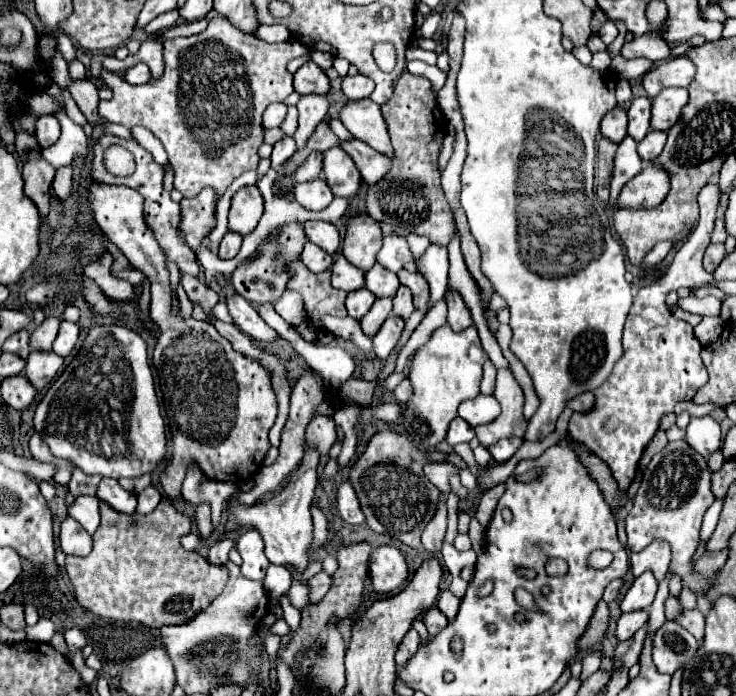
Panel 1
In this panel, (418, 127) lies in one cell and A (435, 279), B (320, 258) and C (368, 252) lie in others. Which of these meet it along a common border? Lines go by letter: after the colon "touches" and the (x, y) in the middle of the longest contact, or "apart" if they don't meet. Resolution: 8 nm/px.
A: touches (438, 245)
B: apart
C: touches (374, 218)

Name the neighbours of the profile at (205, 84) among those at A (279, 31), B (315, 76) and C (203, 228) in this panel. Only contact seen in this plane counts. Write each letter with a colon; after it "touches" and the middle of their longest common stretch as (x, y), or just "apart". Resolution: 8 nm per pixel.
A: touches (268, 41)
B: touches (292, 82)
C: touches (200, 192)

